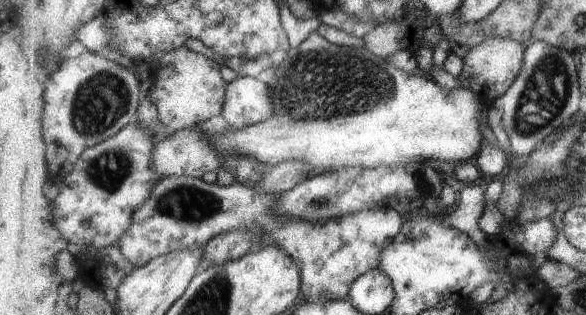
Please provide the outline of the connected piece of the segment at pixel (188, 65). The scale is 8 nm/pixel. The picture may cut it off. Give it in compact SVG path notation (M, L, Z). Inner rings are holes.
M185 46L164 57L135 57L134 61L138 68L136 80L141 84L139 95L141 98L150 97L155 102L158 117L166 126L167 135L189 127L199 127L202 122L223 114L229 83L225 82L221 74L221 63L192 52Z

